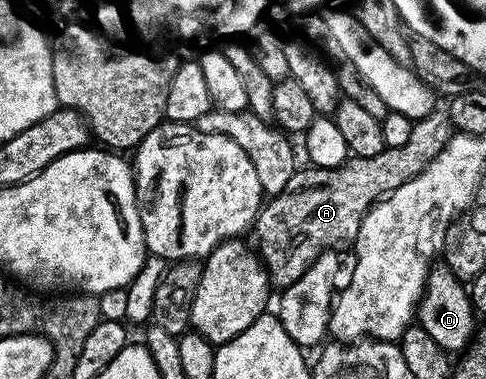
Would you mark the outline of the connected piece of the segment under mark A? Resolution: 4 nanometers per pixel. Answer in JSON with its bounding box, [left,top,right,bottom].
[256,109,451,289]

